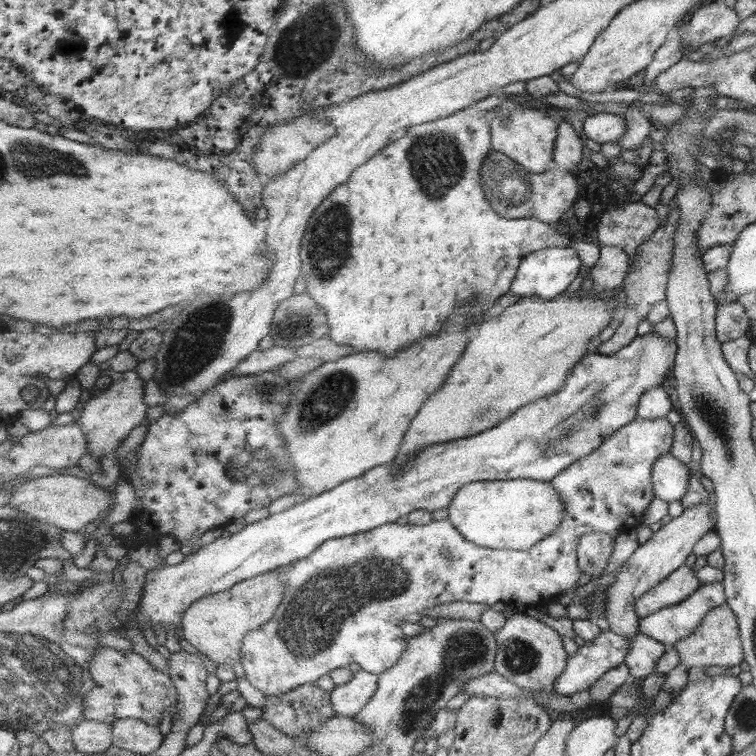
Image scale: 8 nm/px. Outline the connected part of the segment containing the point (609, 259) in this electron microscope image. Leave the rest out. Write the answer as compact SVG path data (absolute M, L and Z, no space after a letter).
M600 245L600 258L588 276L593 280L594 289L610 290L623 284L629 270L629 258L618 246Z

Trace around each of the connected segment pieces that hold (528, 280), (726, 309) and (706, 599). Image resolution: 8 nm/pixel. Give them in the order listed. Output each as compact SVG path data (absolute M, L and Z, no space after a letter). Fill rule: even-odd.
M550 247L546 250L532 252L522 262L521 270L514 281L512 291L521 297L556 299L569 290L570 285L581 275L585 261L576 247Z
M739 301L718 306L716 312L716 337L723 343L744 336L750 326L746 307Z
M721 582L702 583L684 600L664 607L654 614L641 617L640 632L649 637L654 637L654 640L657 640L665 646L673 645L675 642L678 642L678 640L690 636L690 633L694 632L695 628L698 628L698 625L702 622L702 618L708 614L710 608L722 606L725 602L726 595Z

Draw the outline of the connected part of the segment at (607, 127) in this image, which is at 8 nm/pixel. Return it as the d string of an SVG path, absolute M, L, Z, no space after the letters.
M607 112L589 115L584 124L580 125L583 135L601 145L622 138L626 134L626 119Z

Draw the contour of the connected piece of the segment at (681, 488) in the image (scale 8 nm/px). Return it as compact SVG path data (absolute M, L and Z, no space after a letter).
M664 454L653 465L654 492L663 501L672 502L682 499L688 488L691 465L683 464L672 454Z

